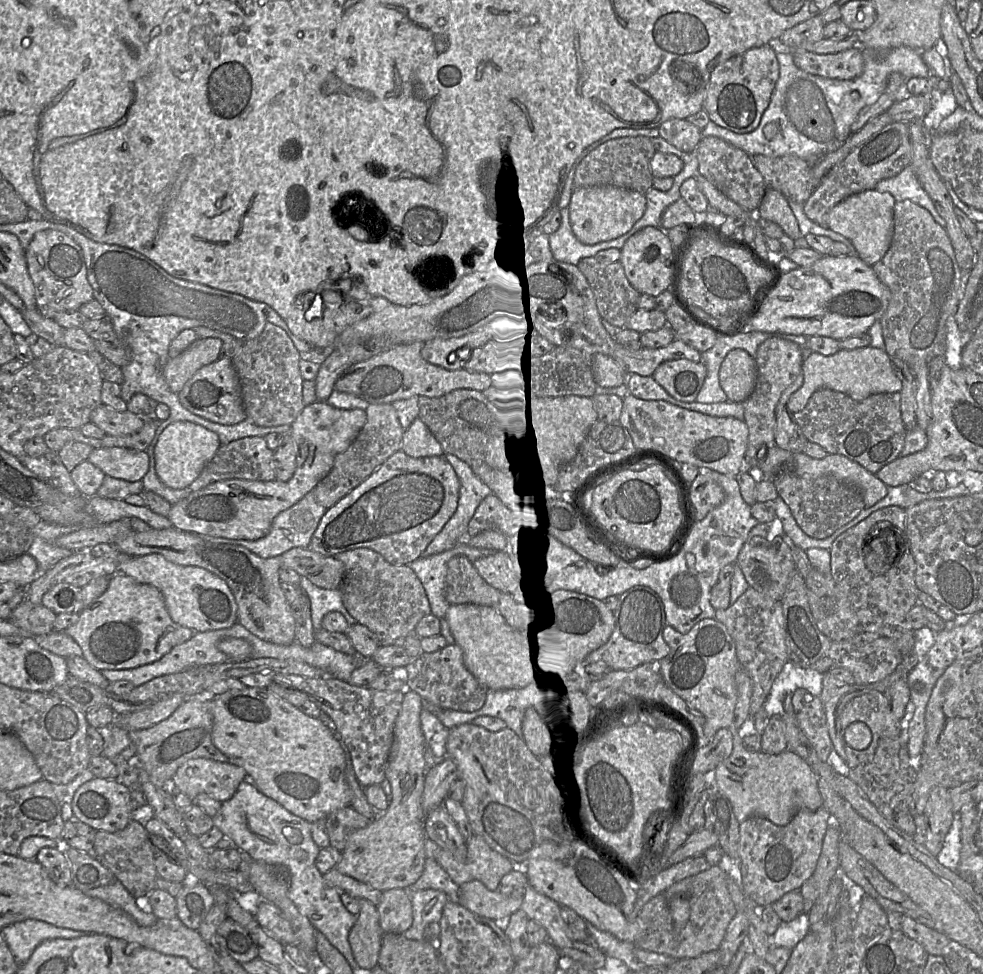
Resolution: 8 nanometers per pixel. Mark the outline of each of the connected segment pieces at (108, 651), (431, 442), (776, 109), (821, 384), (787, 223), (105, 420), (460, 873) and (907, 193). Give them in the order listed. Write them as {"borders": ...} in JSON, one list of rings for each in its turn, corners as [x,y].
{"borders":[[[[122,573],[109,578],[107,590],[82,609],[77,623],[64,632],[81,647],[82,657],[99,671],[132,669],[151,664],[194,634],[192,629],[172,620],[164,597],[156,587],[139,583]]],[[[419,418],[404,431],[401,451],[412,458],[444,455],[441,444]]],[[[777,46],[779,77],[758,127],[748,133],[736,133],[710,120],[701,130],[702,136],[721,138],[750,156],[762,154],[779,157],[794,154],[812,165],[821,156],[838,150],[847,141],[852,134],[851,125],[859,112],[864,107],[875,103],[882,95],[892,72],[901,73],[905,80],[930,76],[929,69],[922,59],[922,52],[905,46],[890,50],[862,47],[863,72],[859,77],[849,80],[809,74],[795,65],[792,50]]],[[[872,346],[853,350],[840,349],[830,356],[811,352],[803,360],[801,371],[803,385],[790,396],[786,404],[786,408],[793,413],[804,409],[812,394],[823,388],[844,393],[856,401],[862,401],[873,394],[900,393],[902,388],[900,379],[893,371],[889,355],[885,350]]],[[[767,188],[758,207],[757,217],[761,221],[771,221],[778,224],[786,235],[795,240],[796,247],[804,244],[789,202],[780,191]]],[[[102,404],[92,412],[90,422],[103,430],[106,435],[125,436],[143,428],[146,418],[128,410],[115,411]]],[[[472,835],[467,841],[465,861],[457,860],[452,853],[442,849],[436,860],[458,886],[471,881],[481,881],[489,890],[498,890],[504,875],[514,868],[514,863],[492,849],[478,835]]],[[[910,165],[892,178],[881,180],[876,189],[890,193],[896,201],[910,200],[928,210],[945,230],[945,221],[939,216],[931,198],[919,183]]]]}

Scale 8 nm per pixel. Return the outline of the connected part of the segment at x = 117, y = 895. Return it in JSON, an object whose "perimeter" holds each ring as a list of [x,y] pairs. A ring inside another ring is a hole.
{"perimeter":[[[117,879],[108,885],[98,887],[86,892],[87,896],[98,898],[107,904],[119,908],[130,915],[140,926],[154,925],[158,918],[152,913],[145,913],[138,906],[133,897],[123,884]]]}

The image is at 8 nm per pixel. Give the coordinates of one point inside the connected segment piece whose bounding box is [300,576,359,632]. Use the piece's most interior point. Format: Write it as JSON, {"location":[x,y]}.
{"location":[322,601]}

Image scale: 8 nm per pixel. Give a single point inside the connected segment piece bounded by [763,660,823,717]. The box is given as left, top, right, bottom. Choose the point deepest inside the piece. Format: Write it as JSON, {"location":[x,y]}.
{"location":[791,677]}

